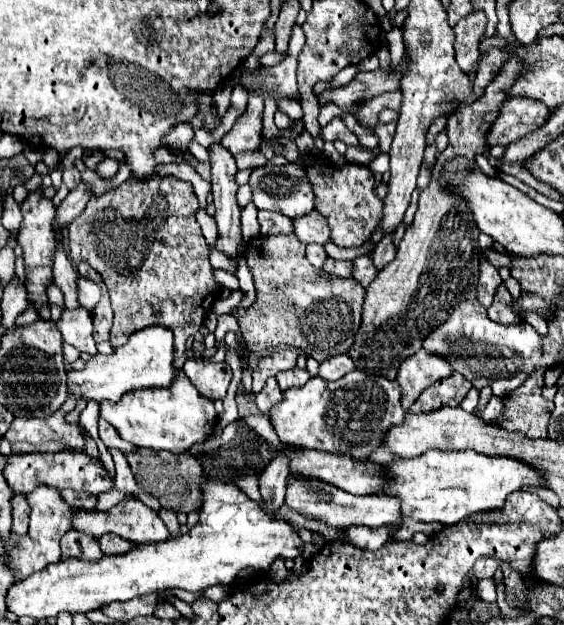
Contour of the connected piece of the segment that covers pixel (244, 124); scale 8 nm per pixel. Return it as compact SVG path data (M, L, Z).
M251 89L245 113L235 121L233 129L221 139L221 145L229 149L232 155L252 152L259 147L261 119L257 119L257 109L263 109L263 93L259 89Z

